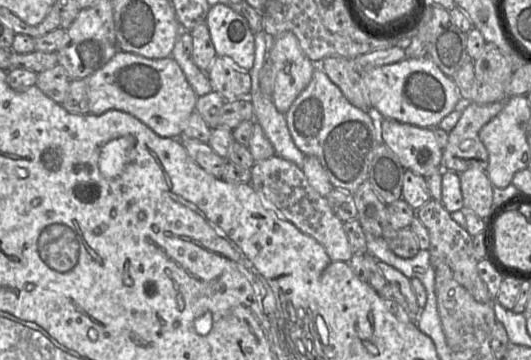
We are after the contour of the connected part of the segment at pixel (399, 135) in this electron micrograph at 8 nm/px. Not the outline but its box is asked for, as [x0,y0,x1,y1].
[378,118,442,176]

